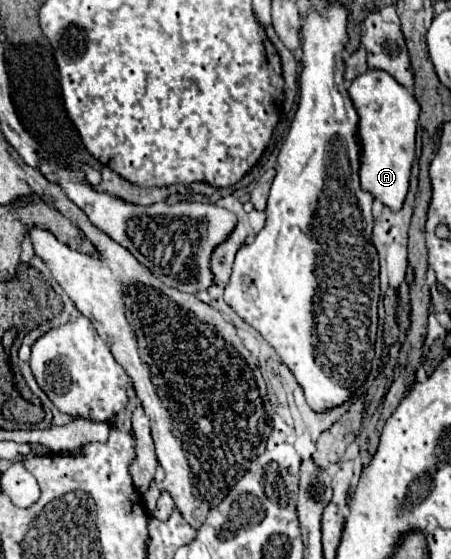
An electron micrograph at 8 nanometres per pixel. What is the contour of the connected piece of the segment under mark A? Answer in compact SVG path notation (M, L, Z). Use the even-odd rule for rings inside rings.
M368 69L358 75L348 89L358 111L358 139L362 145L360 183L392 211L398 211L408 193L408 179L414 161L414 139L420 105L414 95L400 85L392 75L378 69Z

